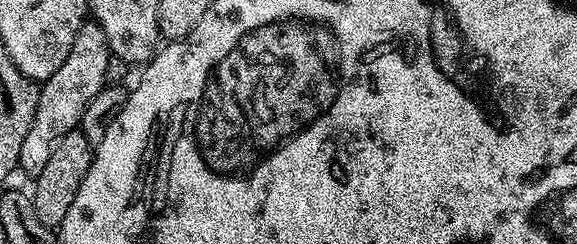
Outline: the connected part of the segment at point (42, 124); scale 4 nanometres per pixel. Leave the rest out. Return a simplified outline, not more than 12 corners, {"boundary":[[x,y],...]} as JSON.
{"boundary":[[85,21],[43,80],[18,164],[40,175],[106,86],[108,42]]}

